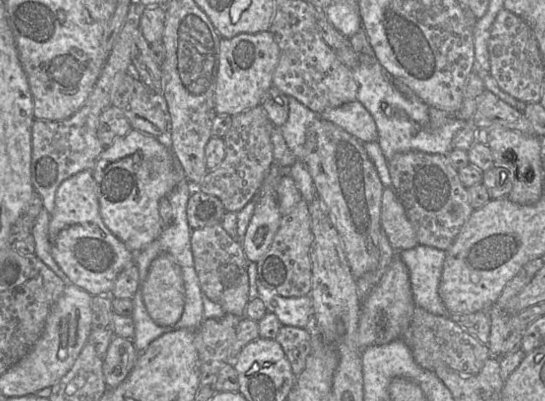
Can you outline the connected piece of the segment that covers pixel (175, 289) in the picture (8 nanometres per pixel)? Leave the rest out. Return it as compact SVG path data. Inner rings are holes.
M169 253L153 260L142 285L143 301L151 318L160 326L173 326L185 305L181 267Z

